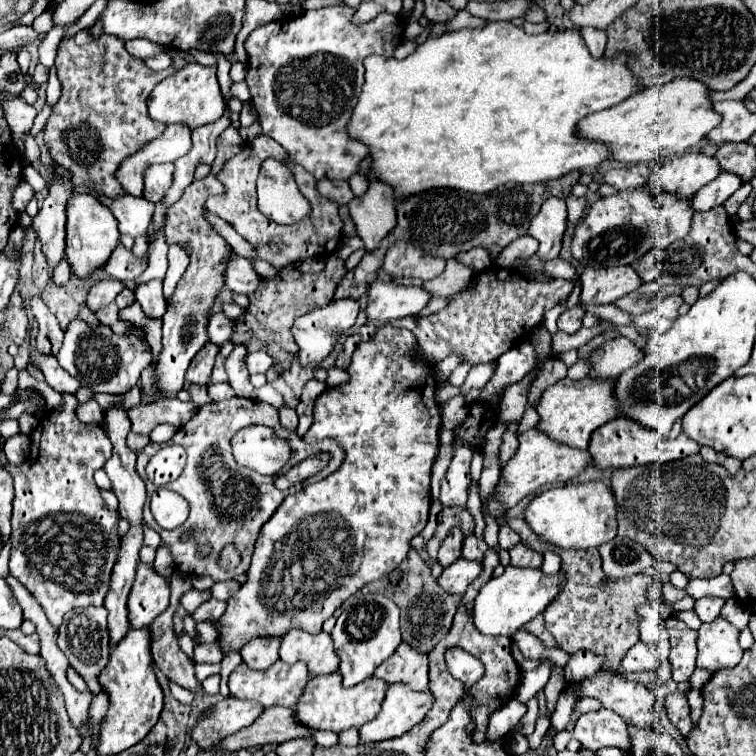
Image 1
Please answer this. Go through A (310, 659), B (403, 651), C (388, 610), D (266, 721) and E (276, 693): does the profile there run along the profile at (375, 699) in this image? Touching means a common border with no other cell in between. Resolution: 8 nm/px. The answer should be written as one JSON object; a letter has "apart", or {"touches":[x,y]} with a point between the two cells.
{"A":{"touches":[322,674]},"B":{"touches":[379,680]},"C":{"touches":[353,685]},"D":{"touches":[297,723]},"E":{"touches":[301,695]}}

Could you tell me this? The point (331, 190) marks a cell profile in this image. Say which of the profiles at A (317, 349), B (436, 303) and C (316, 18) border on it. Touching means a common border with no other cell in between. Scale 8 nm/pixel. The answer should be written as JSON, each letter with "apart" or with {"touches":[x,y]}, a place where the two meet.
{"A":"apart","B":"apart","C":{"touches":[332,178]}}

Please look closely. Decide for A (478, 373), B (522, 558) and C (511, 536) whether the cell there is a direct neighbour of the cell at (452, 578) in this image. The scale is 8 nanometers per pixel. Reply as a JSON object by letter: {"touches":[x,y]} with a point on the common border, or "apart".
{"A":"apart","B":"apart","C":"apart"}

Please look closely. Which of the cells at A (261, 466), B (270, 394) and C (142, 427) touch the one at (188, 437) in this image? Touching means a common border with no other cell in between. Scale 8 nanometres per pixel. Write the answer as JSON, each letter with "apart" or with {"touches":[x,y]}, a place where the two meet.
{"A":{"touches":[273,432]},"B":{"touches":[264,402]},"C":{"touches":[188,420]}}

